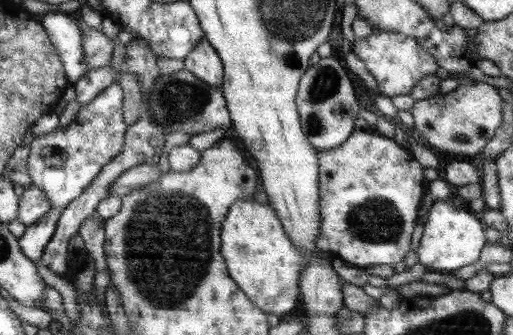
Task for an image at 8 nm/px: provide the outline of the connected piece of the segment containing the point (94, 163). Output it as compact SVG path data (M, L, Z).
M118 83L104 88L88 105L80 107L75 117L64 128L55 127L51 132L36 136L28 144L27 171L32 186L38 187L50 201L50 213L35 224L25 227L18 239L19 251L33 264L40 262L43 250L51 241L56 221L64 207L71 203L99 175L100 169L124 148L123 90Z

